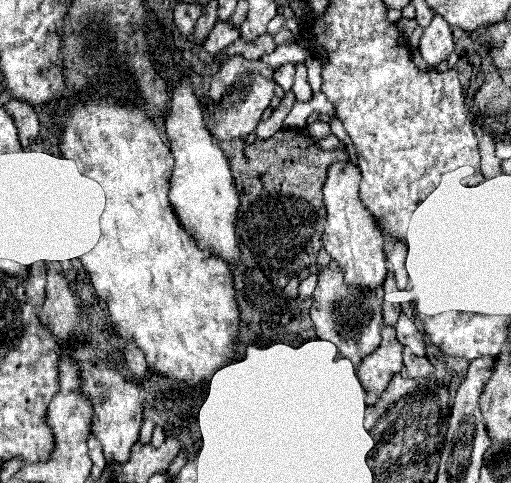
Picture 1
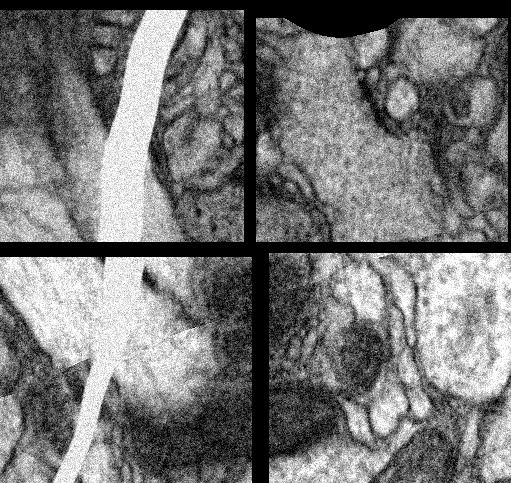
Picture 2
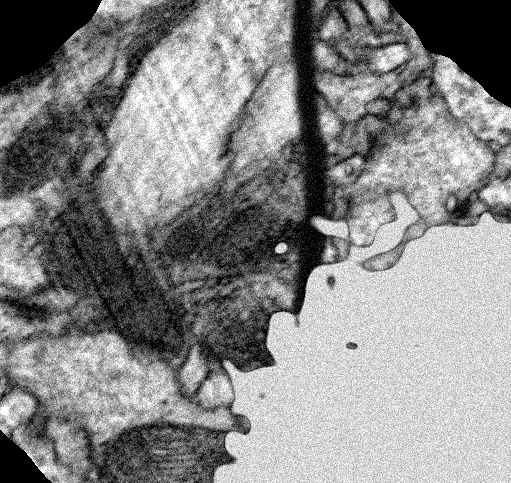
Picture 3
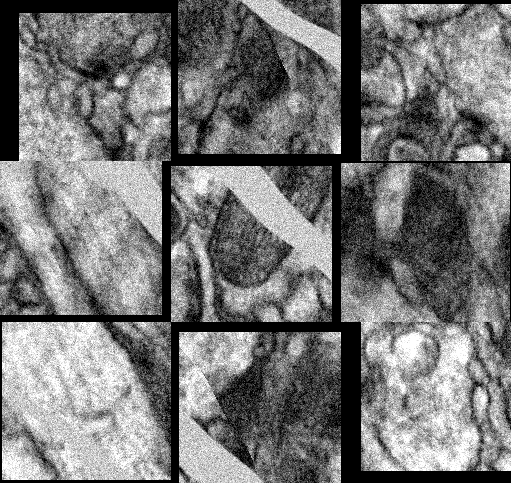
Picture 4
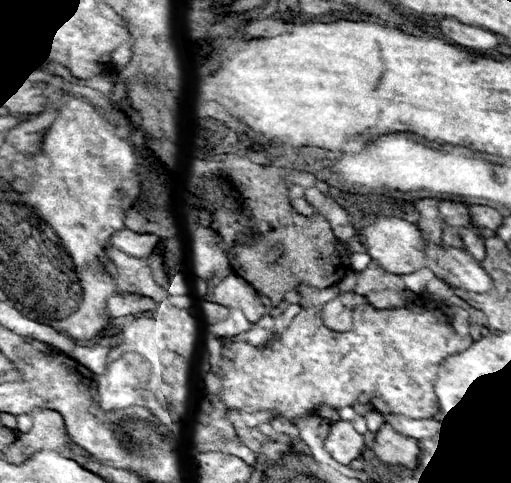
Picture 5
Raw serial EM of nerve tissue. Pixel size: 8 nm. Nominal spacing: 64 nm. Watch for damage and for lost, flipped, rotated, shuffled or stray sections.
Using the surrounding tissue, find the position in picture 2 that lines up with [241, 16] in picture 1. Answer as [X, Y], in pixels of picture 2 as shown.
[196, 70]

